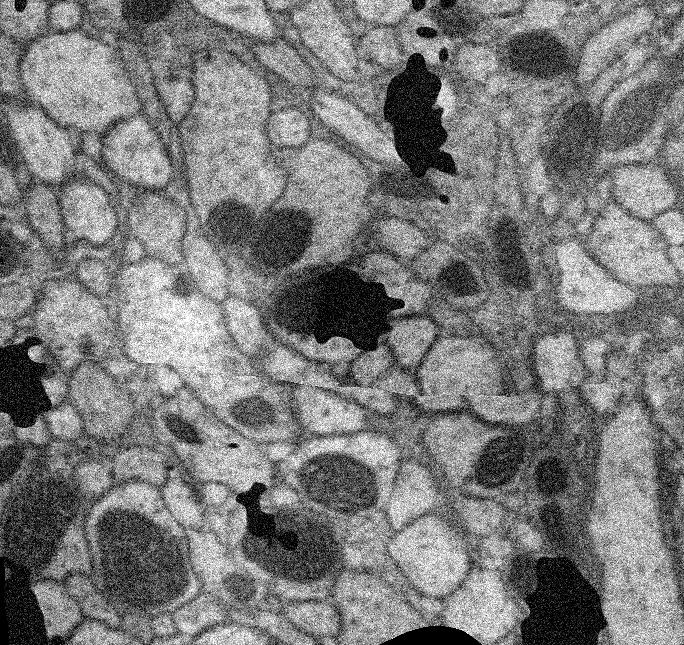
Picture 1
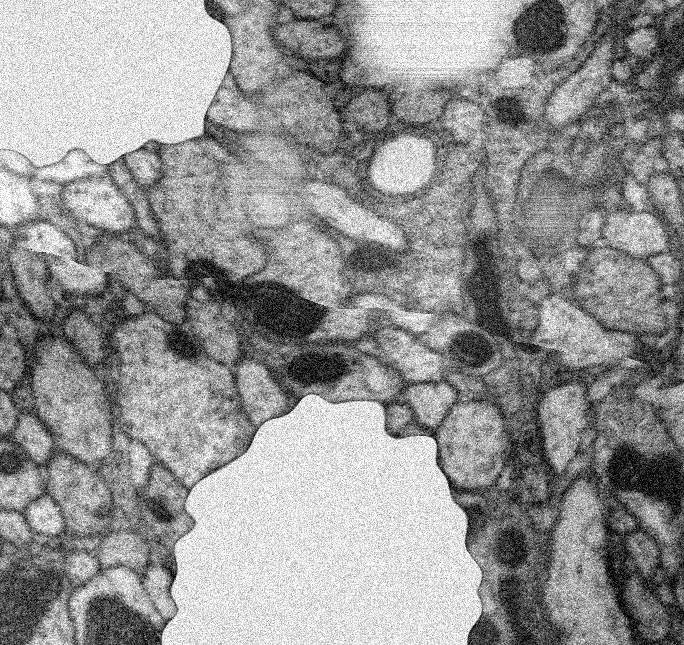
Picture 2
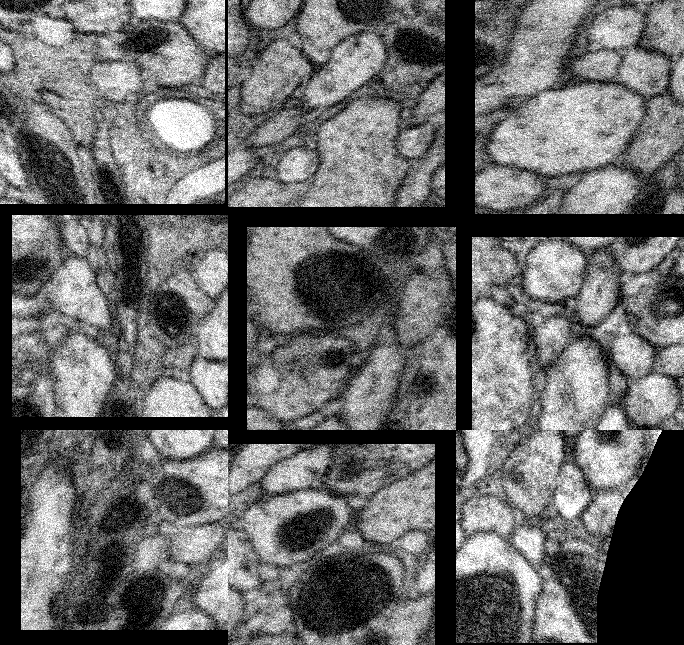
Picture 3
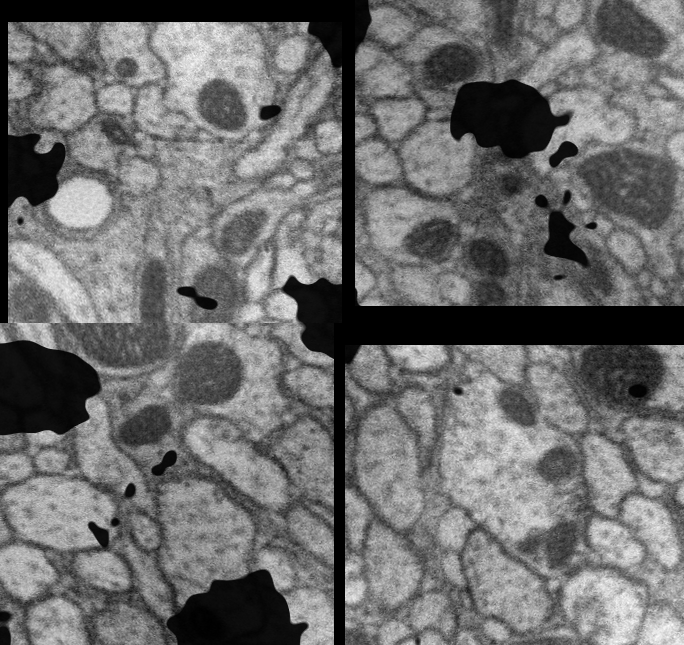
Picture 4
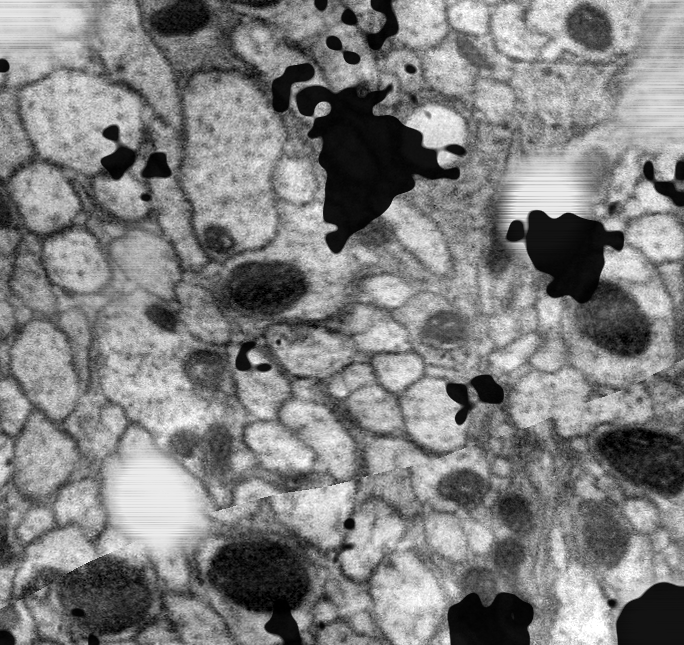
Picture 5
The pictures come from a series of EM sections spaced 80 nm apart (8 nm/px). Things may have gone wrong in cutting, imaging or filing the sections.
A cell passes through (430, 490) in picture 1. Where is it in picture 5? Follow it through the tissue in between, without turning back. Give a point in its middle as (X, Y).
(376, 529)

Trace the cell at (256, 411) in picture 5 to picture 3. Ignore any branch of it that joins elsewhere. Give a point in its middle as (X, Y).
(371, 395)

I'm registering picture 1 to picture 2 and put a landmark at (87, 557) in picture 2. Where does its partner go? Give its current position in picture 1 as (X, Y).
(106, 474)

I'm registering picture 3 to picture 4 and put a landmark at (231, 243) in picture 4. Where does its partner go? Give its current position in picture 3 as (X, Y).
(21, 124)

